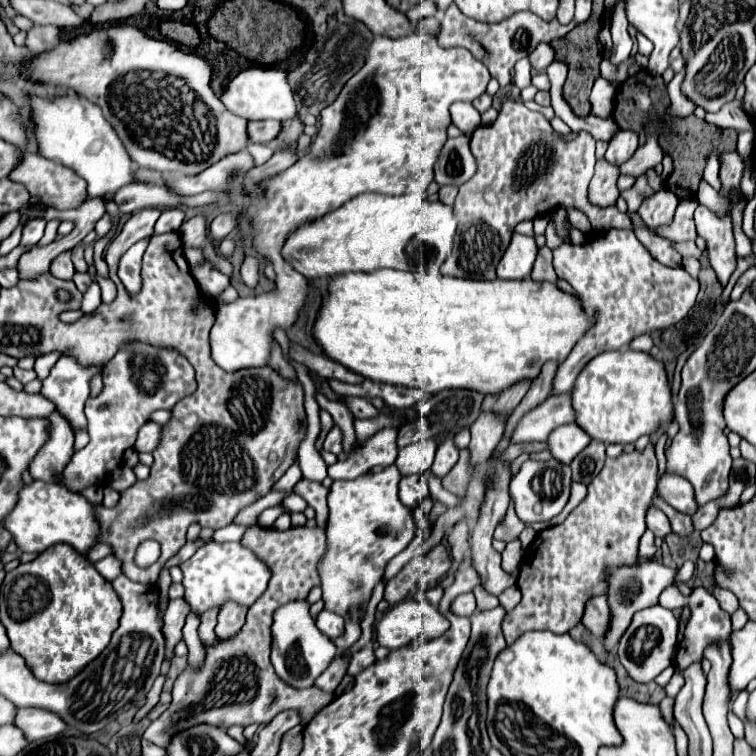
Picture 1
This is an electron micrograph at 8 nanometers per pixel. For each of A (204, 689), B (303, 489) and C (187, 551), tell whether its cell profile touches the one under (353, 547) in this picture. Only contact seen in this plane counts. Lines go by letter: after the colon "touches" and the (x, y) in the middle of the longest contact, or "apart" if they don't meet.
A: touches (321, 558)
B: touches (327, 509)
C: apart

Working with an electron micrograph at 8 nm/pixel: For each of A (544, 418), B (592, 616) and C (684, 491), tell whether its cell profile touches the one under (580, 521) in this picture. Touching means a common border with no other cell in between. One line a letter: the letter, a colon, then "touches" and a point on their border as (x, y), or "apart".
A: apart
B: touches (587, 602)
C: touches (657, 484)

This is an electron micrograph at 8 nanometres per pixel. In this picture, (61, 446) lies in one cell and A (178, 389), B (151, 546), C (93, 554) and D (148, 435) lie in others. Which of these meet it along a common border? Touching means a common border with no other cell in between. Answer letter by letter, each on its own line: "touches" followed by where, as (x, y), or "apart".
A: touches (69, 462)
B: apart
C: apart
D: apart

